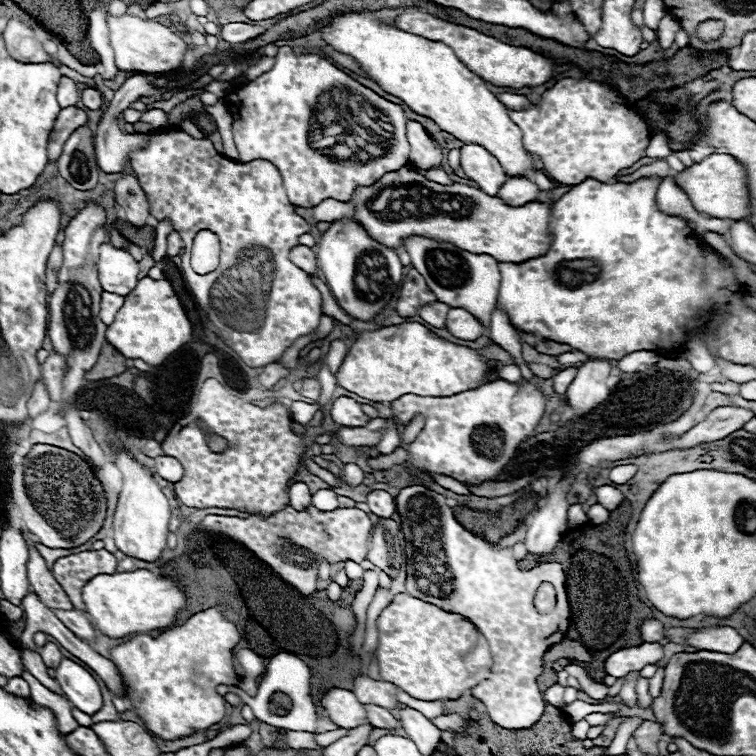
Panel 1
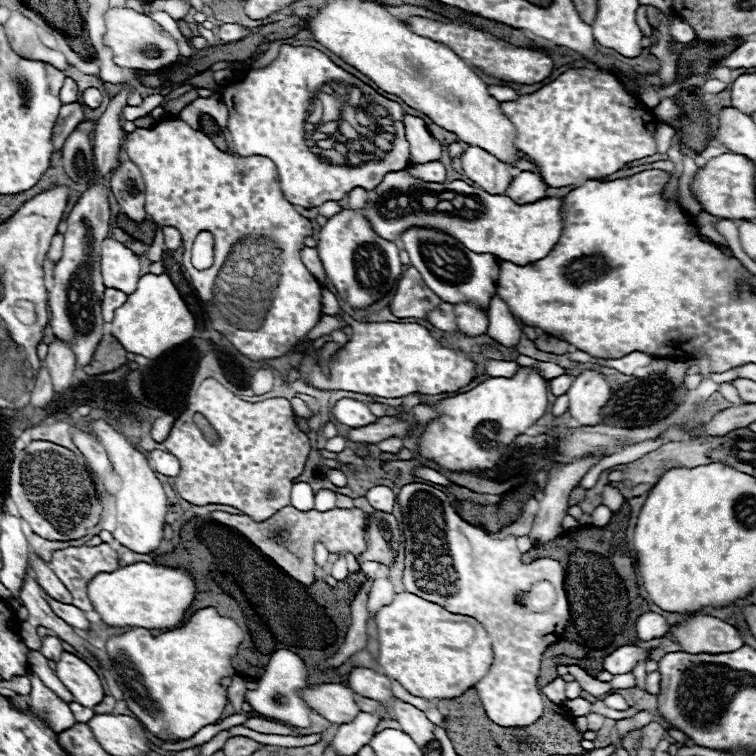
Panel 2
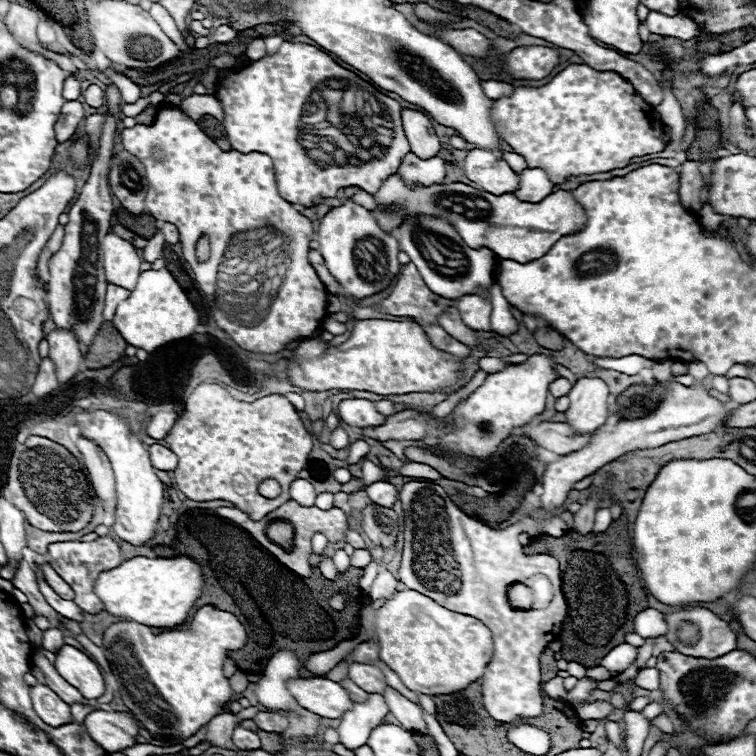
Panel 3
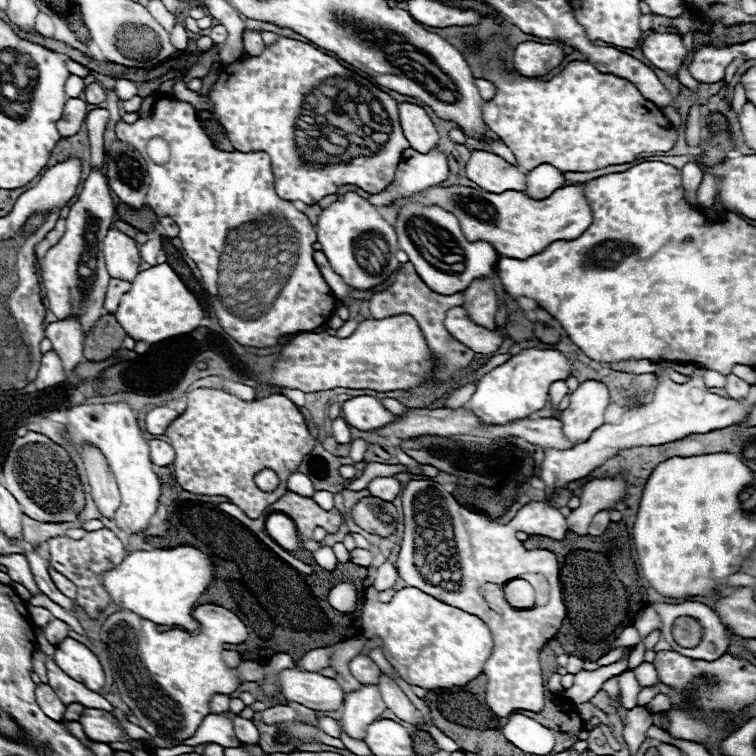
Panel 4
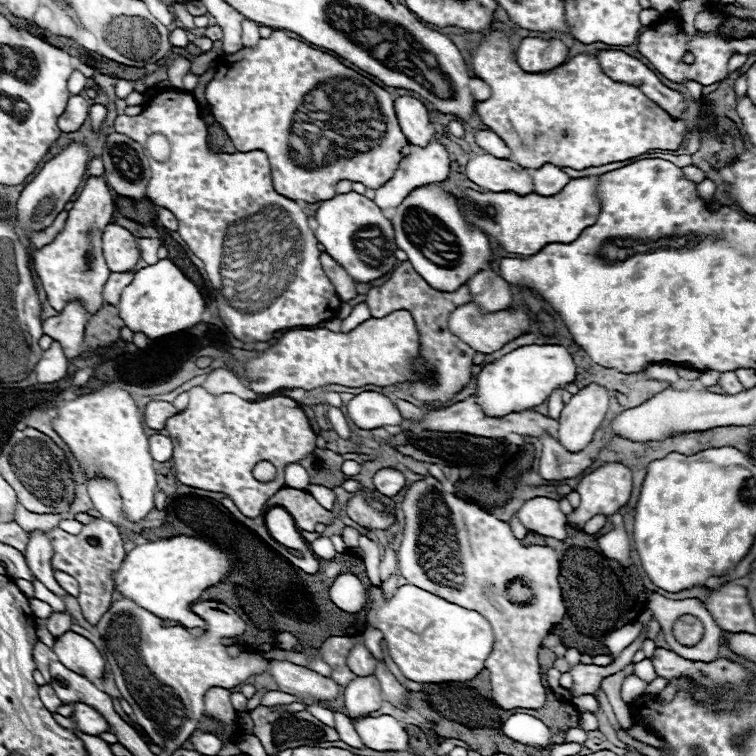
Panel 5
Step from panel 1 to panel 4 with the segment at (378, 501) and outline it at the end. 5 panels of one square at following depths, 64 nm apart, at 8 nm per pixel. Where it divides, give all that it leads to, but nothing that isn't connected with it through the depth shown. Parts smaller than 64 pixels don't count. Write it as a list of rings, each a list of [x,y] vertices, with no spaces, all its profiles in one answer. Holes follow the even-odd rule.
[[[384,476],[384,478],[374,478],[370,484],[368,484],[368,492],[372,496],[378,496],[386,502],[392,502],[398,494],[400,494],[402,486],[400,486],[400,480],[396,476]]]

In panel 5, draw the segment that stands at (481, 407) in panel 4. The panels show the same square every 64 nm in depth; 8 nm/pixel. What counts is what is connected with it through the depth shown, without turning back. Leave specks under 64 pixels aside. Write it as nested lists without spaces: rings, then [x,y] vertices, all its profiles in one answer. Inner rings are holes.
[[[530,344],[504,354],[486,364],[478,376],[478,404],[488,416],[506,416],[544,402],[556,388],[576,380],[576,364],[572,354],[560,344]]]

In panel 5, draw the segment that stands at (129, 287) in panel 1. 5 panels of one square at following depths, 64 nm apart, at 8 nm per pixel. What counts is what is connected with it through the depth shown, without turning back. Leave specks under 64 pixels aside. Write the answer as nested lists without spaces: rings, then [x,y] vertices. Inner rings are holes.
[[[110,222],[102,234],[102,250],[106,264],[112,272],[126,272],[134,270],[136,262],[140,260],[140,250],[136,238],[122,226]]]

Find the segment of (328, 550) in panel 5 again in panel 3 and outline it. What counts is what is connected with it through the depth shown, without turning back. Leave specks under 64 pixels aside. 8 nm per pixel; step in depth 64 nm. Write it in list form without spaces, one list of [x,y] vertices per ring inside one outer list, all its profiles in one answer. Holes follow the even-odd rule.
[[[320,556],[320,572],[328,578],[328,580],[334,580],[336,578],[336,566],[334,566],[334,560],[330,556]]]

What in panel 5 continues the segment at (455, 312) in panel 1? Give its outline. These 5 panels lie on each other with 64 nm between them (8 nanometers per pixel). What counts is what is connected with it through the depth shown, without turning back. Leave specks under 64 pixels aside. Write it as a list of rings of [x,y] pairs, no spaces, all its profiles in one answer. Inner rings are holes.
[[[492,268],[474,274],[468,284],[472,302],[478,302],[484,312],[498,312],[512,304],[512,286]]]

